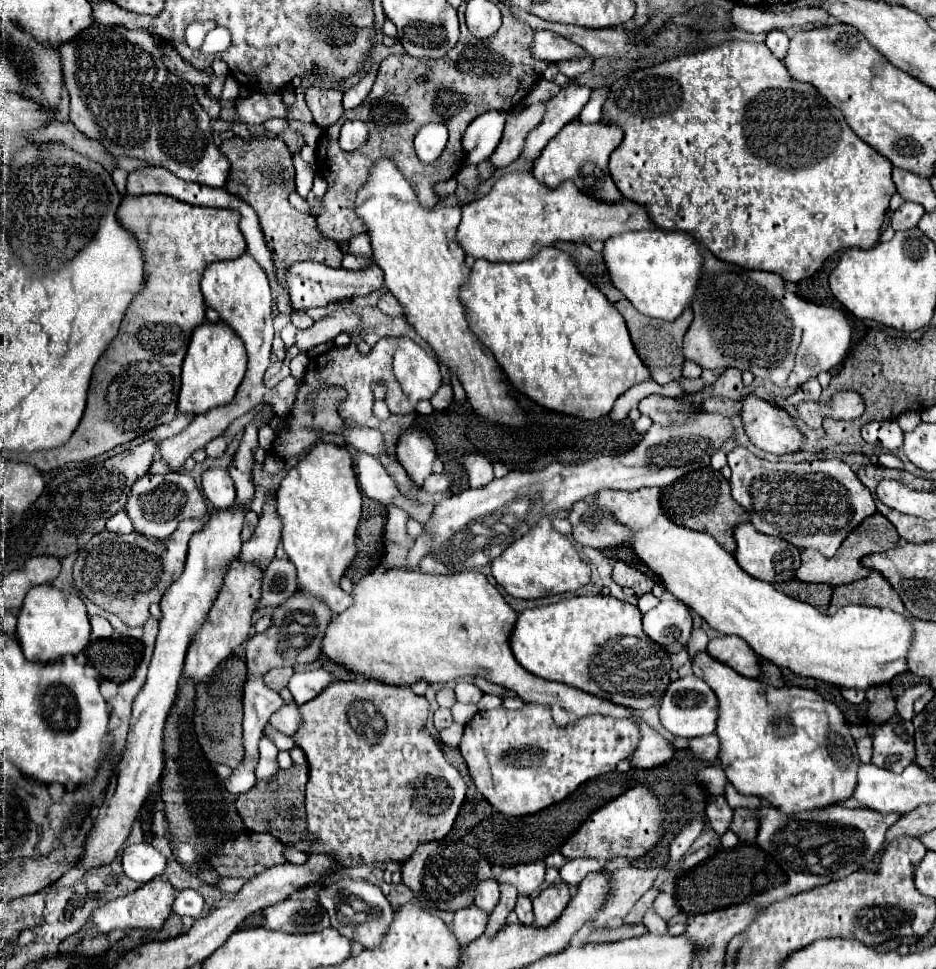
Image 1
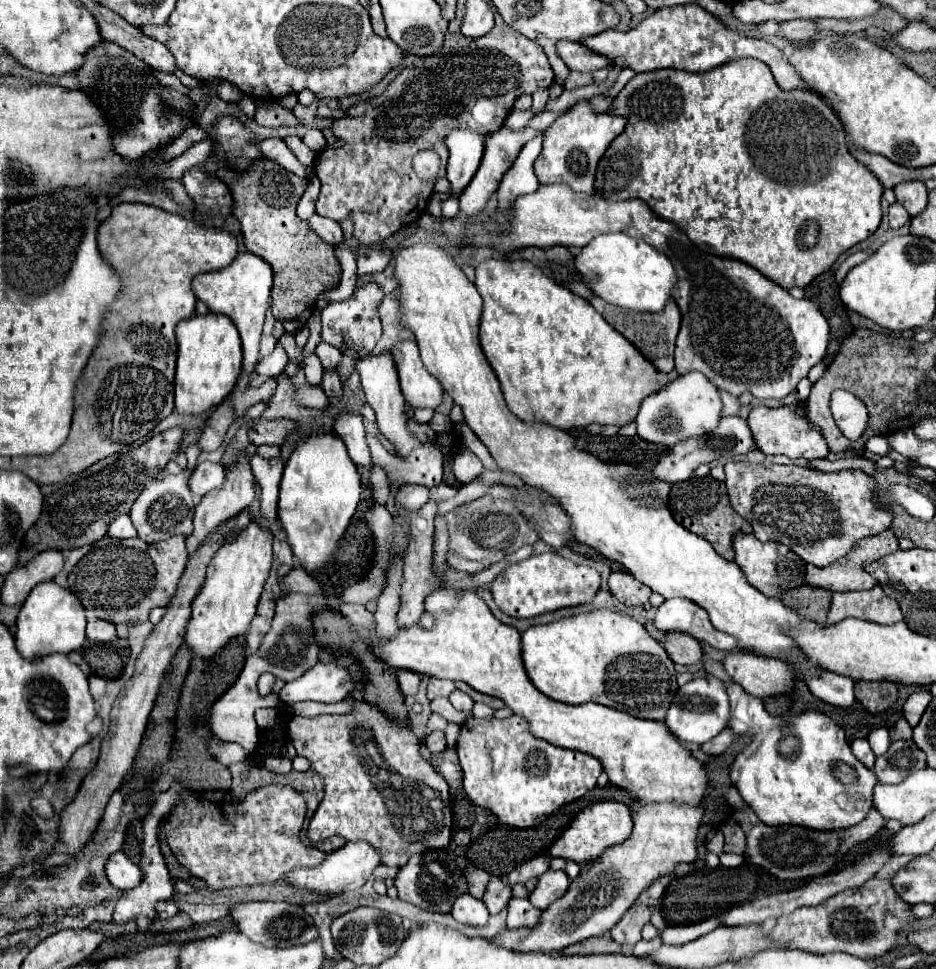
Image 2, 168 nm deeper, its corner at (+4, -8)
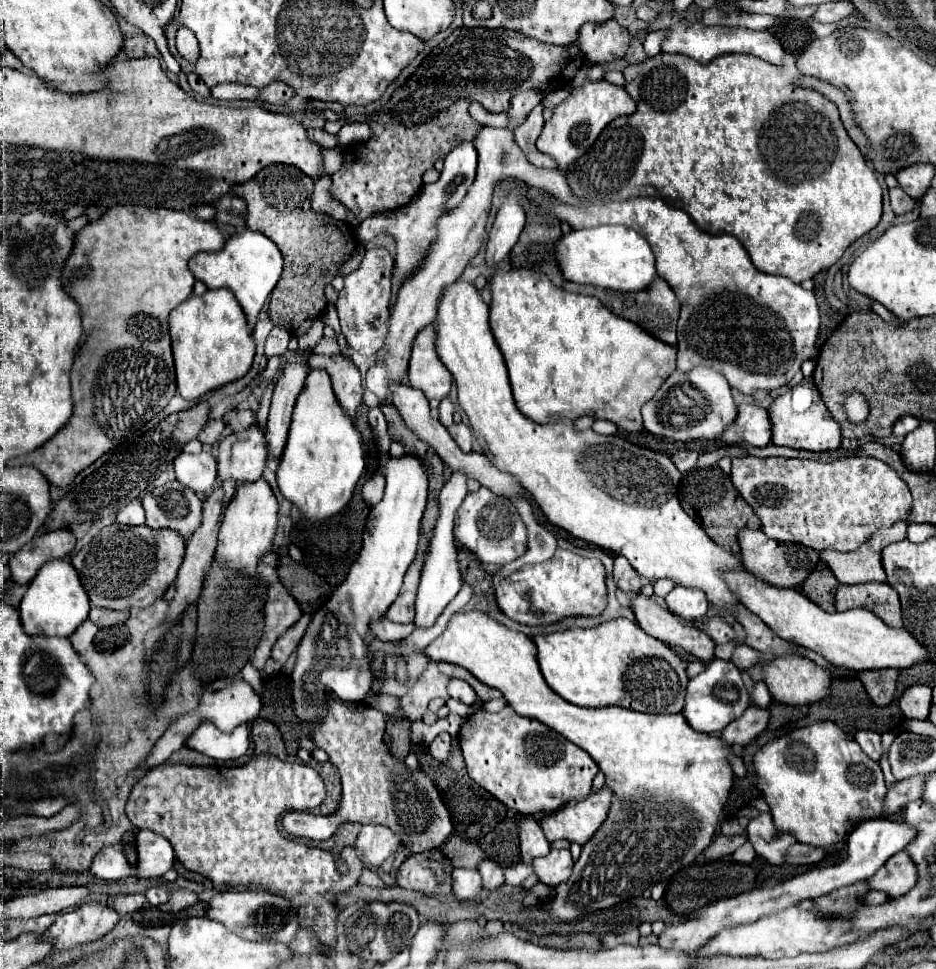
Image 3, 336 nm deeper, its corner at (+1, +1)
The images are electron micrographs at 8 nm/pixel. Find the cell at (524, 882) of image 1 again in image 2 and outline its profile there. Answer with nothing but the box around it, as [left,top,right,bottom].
[507,856,549,884]

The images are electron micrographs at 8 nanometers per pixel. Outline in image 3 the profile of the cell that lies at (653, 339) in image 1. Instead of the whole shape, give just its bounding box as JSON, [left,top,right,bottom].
[578,277,680,345]

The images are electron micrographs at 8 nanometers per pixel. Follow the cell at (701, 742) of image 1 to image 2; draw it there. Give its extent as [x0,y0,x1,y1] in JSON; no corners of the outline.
[701,730,735,756]

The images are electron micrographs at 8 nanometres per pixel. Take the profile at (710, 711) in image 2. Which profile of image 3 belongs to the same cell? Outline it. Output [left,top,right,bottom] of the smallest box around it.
[682,657,750,733]

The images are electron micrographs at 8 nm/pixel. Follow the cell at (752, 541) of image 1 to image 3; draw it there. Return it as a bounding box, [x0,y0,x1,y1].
[738,529,818,587]

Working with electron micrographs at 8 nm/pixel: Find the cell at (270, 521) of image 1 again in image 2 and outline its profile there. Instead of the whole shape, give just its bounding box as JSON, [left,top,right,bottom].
[251,454,283,530]

